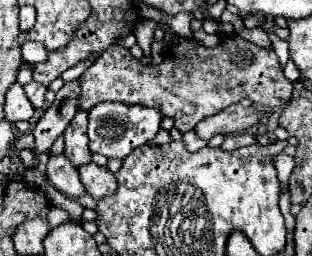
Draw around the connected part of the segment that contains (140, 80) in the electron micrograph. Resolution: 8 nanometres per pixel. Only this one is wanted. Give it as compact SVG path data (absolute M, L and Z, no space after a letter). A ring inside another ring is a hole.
M224 35L222 43L214 49L198 41L180 39L176 47L166 51L160 65L148 67L134 59L126 47L112 45L102 53L80 77L78 109L92 109L102 101L120 101L128 105L142 105L158 109L164 117L174 119L180 133L188 133L204 117L216 115L224 107L250 99L260 107L278 109L286 103L288 79L280 71L274 51L260 49L238 35Z

